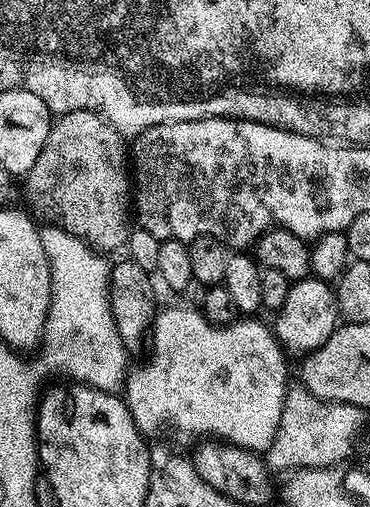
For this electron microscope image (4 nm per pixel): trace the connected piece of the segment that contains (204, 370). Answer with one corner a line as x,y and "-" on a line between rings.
198,307
195,308
167,308
156,311
154,321
149,333
149,351
146,353
147,361
130,369
125,376
125,399
127,408
131,412
133,422
139,427
144,437
152,438
159,432
167,432
170,428
176,428
183,436
203,436
199,438
214,438
219,442
234,444
236,448
246,448
248,452
256,454
266,453
275,440
275,435
281,422
283,402
289,391
287,384
287,368
283,365
285,349
270,327
267,328
259,318
240,318
234,324
210,324

